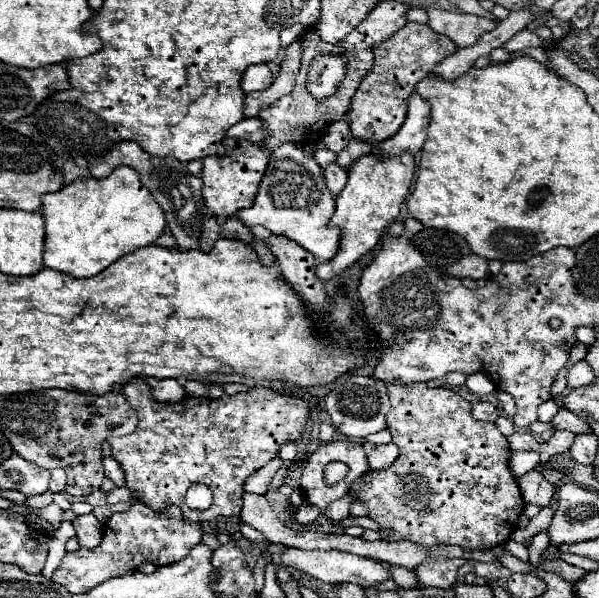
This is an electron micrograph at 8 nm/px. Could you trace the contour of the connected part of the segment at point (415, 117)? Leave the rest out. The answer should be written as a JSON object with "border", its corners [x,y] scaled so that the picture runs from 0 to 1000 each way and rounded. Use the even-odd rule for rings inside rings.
{"border":[[[691,152],[683,164],[683,187],[676,207],[656,231],[636,237],[626,254],[636,261],[666,261],[669,254],[683,251],[693,258],[706,247],[713,214],[716,214],[716,174]]]}

